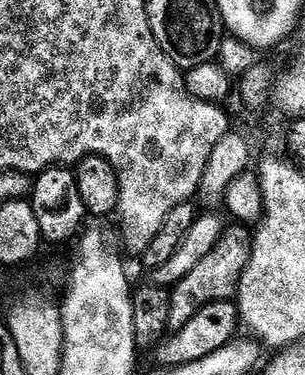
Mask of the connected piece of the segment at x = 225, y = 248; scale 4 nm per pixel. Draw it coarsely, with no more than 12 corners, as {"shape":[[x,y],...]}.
{"shape":[[224,233],[171,289],[169,329],[233,299],[253,233]]}

